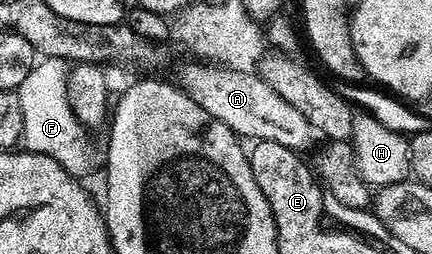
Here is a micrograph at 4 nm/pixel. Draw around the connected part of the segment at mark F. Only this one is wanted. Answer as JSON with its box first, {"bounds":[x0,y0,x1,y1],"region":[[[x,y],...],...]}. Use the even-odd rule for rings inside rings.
{"bounds":[17,57,97,177],"region":[[[59,57],[42,58],[29,71],[17,92],[23,107],[23,134],[28,150],[58,159],[63,167],[79,177],[94,167],[97,155],[89,145],[86,126],[70,101],[69,74],[68,62]]]}

